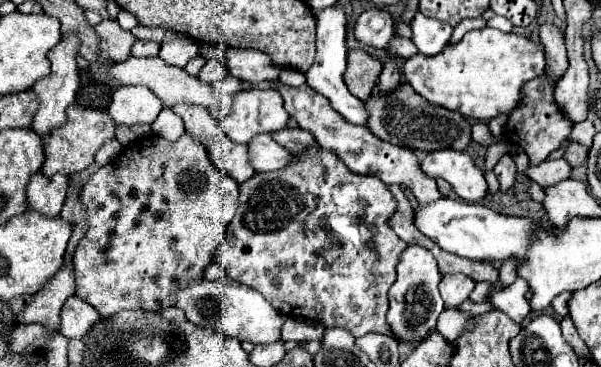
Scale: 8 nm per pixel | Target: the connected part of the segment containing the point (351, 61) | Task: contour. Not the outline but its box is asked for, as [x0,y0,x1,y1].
[345,49,383,101]

